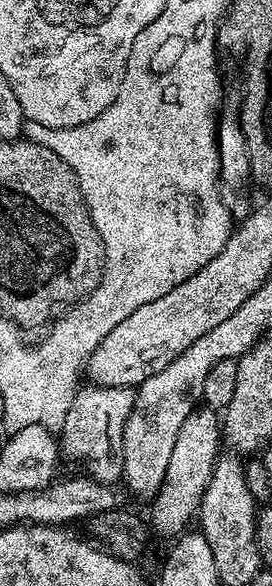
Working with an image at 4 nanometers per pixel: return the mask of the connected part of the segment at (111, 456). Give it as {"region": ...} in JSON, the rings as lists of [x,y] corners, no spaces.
{"region":[[[92,383],[78,388],[77,396],[71,403],[71,411],[67,411],[67,419],[59,430],[59,445],[69,457],[77,461],[89,461],[88,472],[92,480],[117,483],[122,480],[123,467],[123,435],[127,427],[127,419],[131,415],[131,407],[135,396],[132,388],[103,387]]]}

